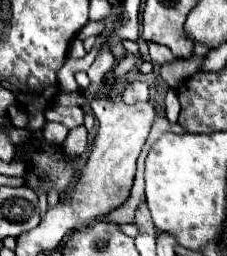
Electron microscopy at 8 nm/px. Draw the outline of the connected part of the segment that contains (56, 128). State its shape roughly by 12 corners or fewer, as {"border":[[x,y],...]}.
{"border":[[46,122],[44,140],[62,144],[68,128],[62,124]]}

